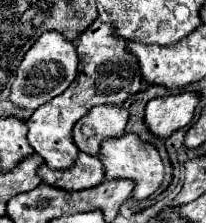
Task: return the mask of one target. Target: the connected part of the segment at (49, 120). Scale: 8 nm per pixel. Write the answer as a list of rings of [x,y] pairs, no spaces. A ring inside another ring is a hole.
[[[95,20],[77,40],[79,54],[79,72],[71,86],[55,96],[47,106],[41,106],[27,120],[29,126],[29,144],[33,150],[43,156],[49,168],[65,170],[73,166],[79,150],[75,142],[71,142],[71,128],[77,120],[81,120],[93,106],[99,104],[115,104],[121,106],[129,96],[137,94],[143,88],[143,76],[139,70],[139,62],[133,54],[127,52],[127,40],[113,34],[113,26],[101,20]]]

